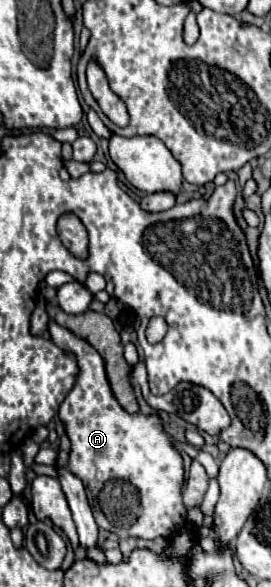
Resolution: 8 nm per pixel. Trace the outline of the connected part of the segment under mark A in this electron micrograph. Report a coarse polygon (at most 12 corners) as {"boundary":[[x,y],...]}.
{"boundary":[[53,320],[77,384],[59,418],[99,528],[169,538],[187,516],[161,416],[125,412],[99,352]]}

